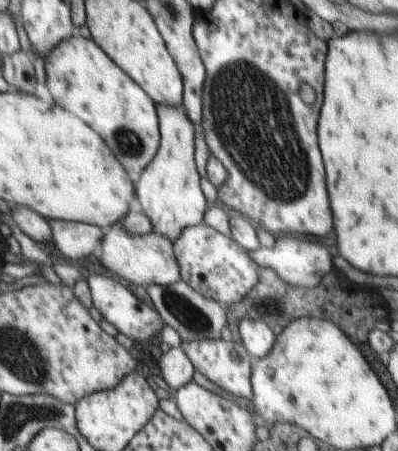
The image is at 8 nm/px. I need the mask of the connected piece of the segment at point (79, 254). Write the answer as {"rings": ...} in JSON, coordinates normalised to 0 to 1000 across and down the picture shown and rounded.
{"rings":[[[118,486],[118,499],[128,503],[128,534],[138,548],[191,585],[254,550],[261,521],[246,501],[138,486]]]}

